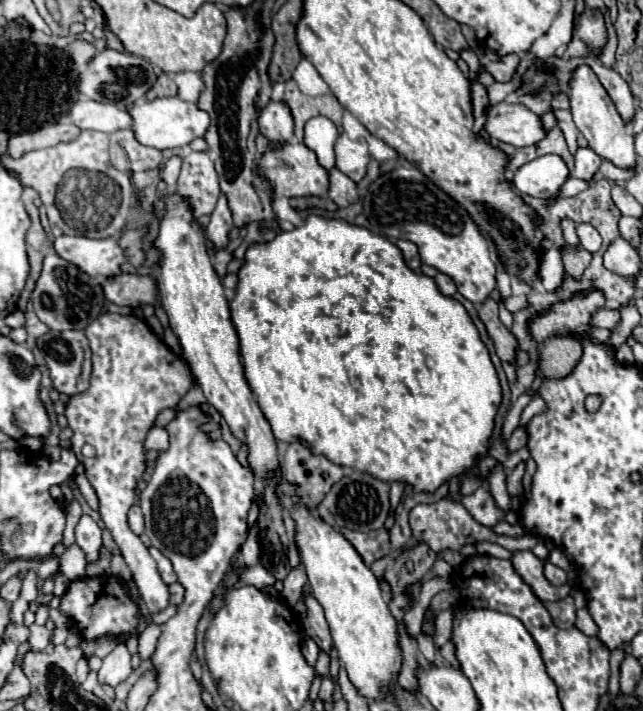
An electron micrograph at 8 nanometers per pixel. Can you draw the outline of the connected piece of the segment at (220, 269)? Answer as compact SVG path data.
M218 250L216 252L216 256L214 256L214 270L216 270L216 274L220 278L226 276L226 266L228 266L230 260L232 260L232 252L228 252L228 250Z

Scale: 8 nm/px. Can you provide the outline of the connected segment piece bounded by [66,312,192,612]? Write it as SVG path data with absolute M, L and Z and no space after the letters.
M106 312L86 328L86 336L92 348L94 370L90 388L78 396L72 396L66 406L66 420L74 430L70 440L72 450L84 464L88 482L98 494L104 526L112 532L126 564L130 566L142 602L150 612L158 612L170 604L170 592L162 582L148 548L128 528L126 516L134 504L136 482L146 470L144 438L152 428L158 412L176 406L178 400L190 390L192 374L188 364L182 362L150 330L146 320L138 316Z

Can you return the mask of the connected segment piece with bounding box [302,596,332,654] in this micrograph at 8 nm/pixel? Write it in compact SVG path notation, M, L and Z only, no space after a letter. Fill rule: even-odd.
M306 596L304 598L306 606L308 606L308 612L306 612L306 618L302 622L302 628L304 628L304 634L314 638L314 642L318 644L320 650L324 650L326 654L330 654L332 650L332 636L330 636L330 628L328 628L328 622L324 618L324 610L322 606L318 604L316 598L312 596Z

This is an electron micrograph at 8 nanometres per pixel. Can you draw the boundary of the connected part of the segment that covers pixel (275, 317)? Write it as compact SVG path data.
M308 216L306 226L298 226L292 232L282 232L272 242L250 246L246 252L246 266L240 268L238 276L240 284L236 288L236 298L232 300L230 310L240 338L244 374L276 440L300 440L310 446L314 454L322 454L338 466L350 466L384 482L404 482L412 486L414 492L436 492L452 476L462 476L468 468L478 466L478 462L488 454L494 418L502 402L502 388L496 368L490 360L490 352L480 340L478 328L474 326L466 308L458 300L444 296L438 290L434 278L424 274L418 276L408 266L404 276L402 252L396 244L388 242L388 238L372 234L366 228L352 226L344 220Z

